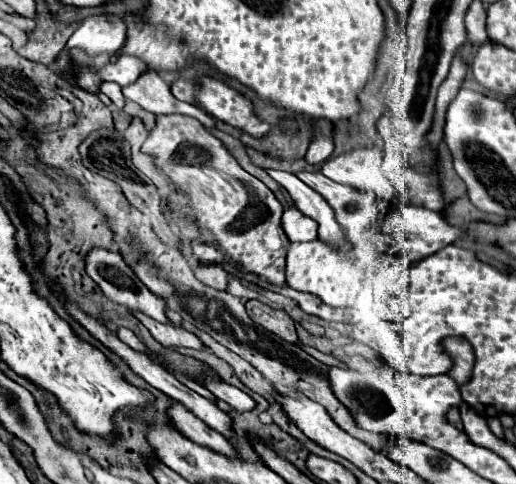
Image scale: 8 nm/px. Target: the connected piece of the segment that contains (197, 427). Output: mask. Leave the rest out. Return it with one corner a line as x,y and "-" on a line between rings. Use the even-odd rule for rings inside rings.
174,401
174,405
170,407
170,419
172,423
194,443
206,447
206,449
214,449
216,453
224,453
224,457
240,457
238,451
228,443
226,437
222,437
218,431
210,429
206,423
202,423
198,417
194,417
184,405
180,405
178,401

